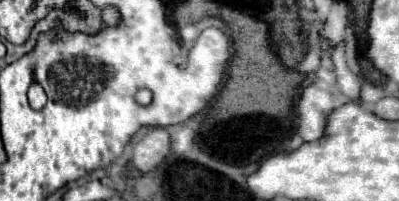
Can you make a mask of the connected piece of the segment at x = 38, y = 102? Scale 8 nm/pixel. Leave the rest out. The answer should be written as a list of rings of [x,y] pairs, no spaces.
[[[32,81],[32,87],[28,89],[28,99],[30,99],[30,107],[32,109],[42,109],[46,105],[46,93],[44,89],[38,85],[38,81]]]

